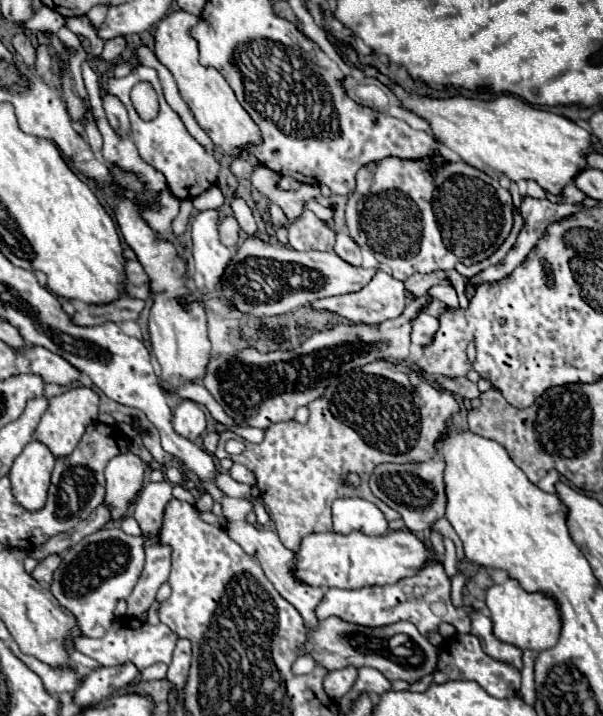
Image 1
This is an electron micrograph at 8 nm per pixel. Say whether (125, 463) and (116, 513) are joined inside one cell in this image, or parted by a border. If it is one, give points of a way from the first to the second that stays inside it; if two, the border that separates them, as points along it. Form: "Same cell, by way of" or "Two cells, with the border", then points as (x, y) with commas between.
Same cell, by way of (117, 481), (119, 511)

